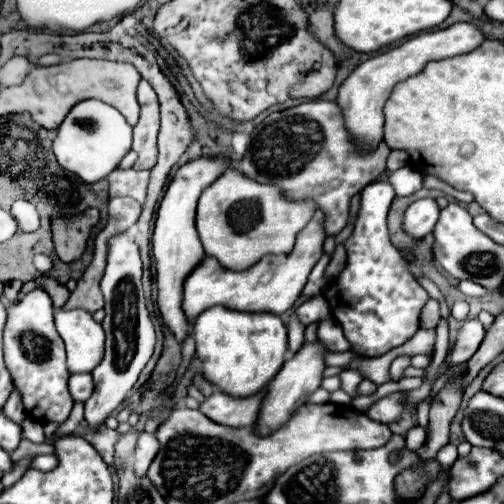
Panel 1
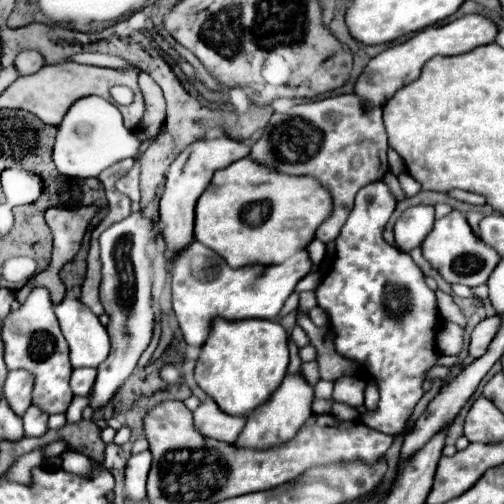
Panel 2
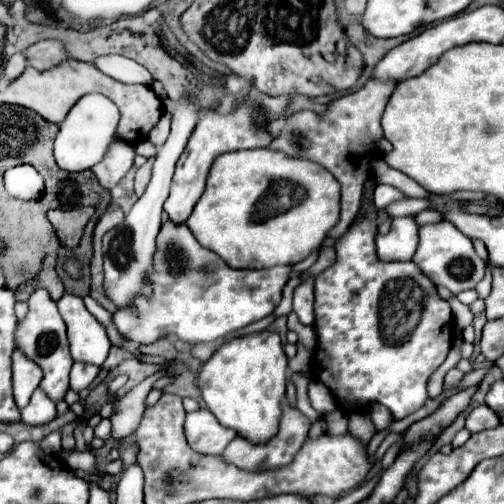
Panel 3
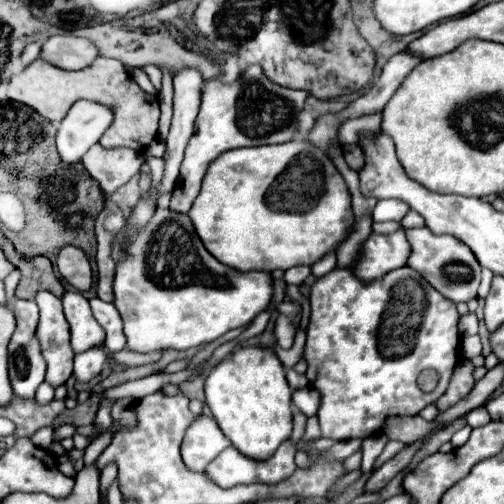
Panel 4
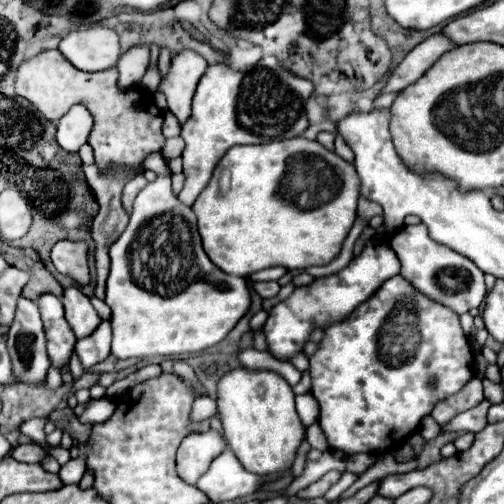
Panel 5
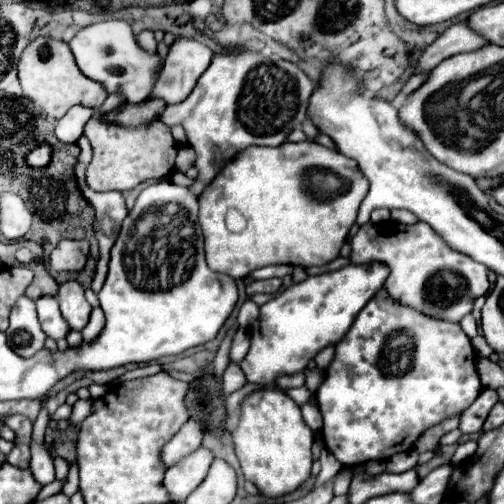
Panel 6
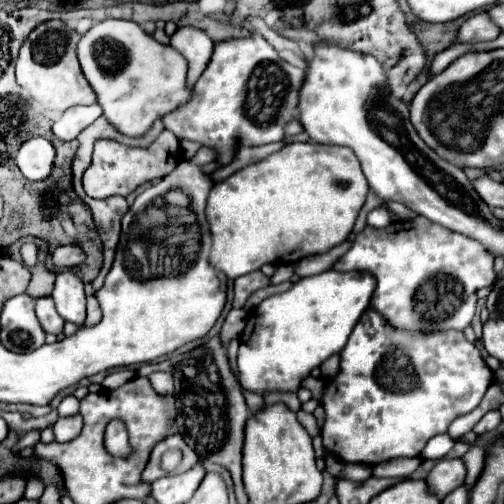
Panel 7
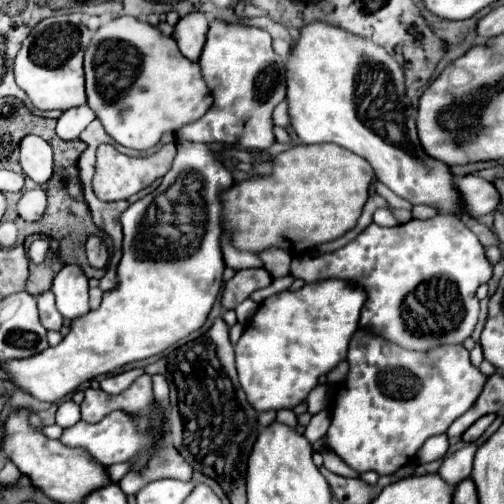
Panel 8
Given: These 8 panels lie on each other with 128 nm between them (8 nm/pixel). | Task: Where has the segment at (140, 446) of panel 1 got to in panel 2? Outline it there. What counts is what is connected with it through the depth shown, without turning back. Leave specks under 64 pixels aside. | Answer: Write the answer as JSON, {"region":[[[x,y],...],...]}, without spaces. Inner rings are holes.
{"region":[[[148,450],[132,456],[126,464],[126,484],[124,494],[132,502],[140,502],[146,498],[146,476],[150,470],[152,454]]]}

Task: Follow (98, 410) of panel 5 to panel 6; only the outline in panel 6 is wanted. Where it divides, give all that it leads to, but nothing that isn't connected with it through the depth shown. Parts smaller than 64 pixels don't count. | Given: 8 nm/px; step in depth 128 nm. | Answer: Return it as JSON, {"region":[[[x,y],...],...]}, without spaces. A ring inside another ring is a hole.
{"region":[[[79,399],[72,407],[72,416],[70,416],[70,426],[80,426],[80,422],[83,422],[92,410],[92,401],[90,399]]]}

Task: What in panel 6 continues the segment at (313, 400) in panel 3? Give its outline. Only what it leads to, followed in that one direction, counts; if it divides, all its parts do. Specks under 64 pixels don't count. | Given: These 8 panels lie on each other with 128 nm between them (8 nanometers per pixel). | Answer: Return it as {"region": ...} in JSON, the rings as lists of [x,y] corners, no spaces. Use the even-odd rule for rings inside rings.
{"region":[[[310,402],[304,404],[300,410],[302,410],[302,418],[304,418],[304,422],[312,428],[314,434],[318,434],[320,428],[322,428],[322,414],[320,414],[320,410],[318,410],[316,406],[312,406]]]}

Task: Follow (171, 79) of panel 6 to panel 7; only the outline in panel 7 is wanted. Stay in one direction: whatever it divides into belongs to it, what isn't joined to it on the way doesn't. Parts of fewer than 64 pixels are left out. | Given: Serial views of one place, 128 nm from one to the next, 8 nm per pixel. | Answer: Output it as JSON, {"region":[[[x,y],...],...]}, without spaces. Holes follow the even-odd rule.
{"region":[[[182,26],[170,38],[170,44],[188,60],[188,86],[192,86],[204,72],[204,68],[212,56],[214,42],[200,28]]]}

